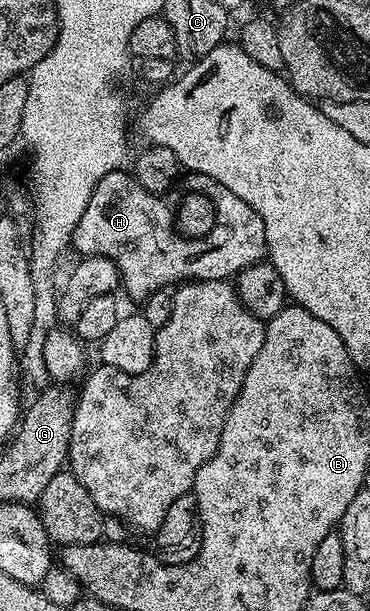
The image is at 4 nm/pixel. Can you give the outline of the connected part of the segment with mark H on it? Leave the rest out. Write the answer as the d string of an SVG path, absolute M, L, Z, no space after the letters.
M118 168L109 172L109 176L101 176L101 180L93 188L89 196L89 204L85 204L85 212L81 212L81 220L77 224L71 246L76 250L76 255L90 256L96 254L102 258L113 260L113 264L119 270L119 281L122 293L127 293L135 301L141 304L153 292L167 290L176 284L185 282L221 282L234 279L245 268L264 261L267 258L267 241L265 240L265 224L241 196L233 196L229 188L217 184L204 174L188 173L186 189L191 192L207 194L215 209L215 226L205 237L198 239L184 238L175 229L175 215L173 206L166 201L166 197L149 192L141 188L141 184L135 179L134 173Z

